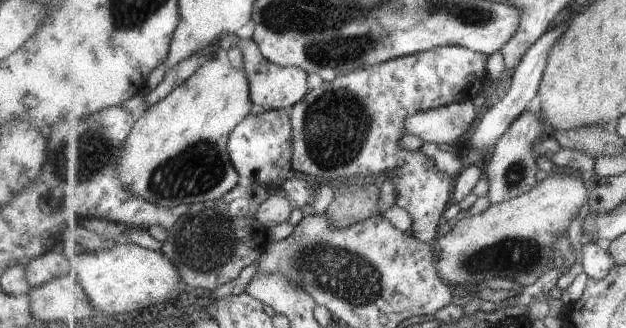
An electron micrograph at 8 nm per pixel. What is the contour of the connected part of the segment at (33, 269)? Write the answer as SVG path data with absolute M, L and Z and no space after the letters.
M45 251L25 263L25 278L29 288L41 286L55 276L67 276L66 252Z

